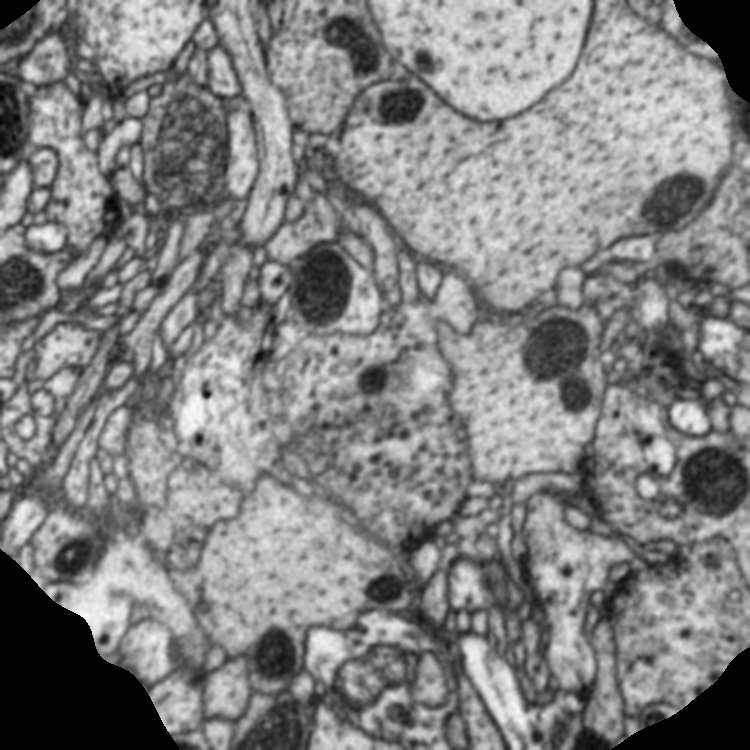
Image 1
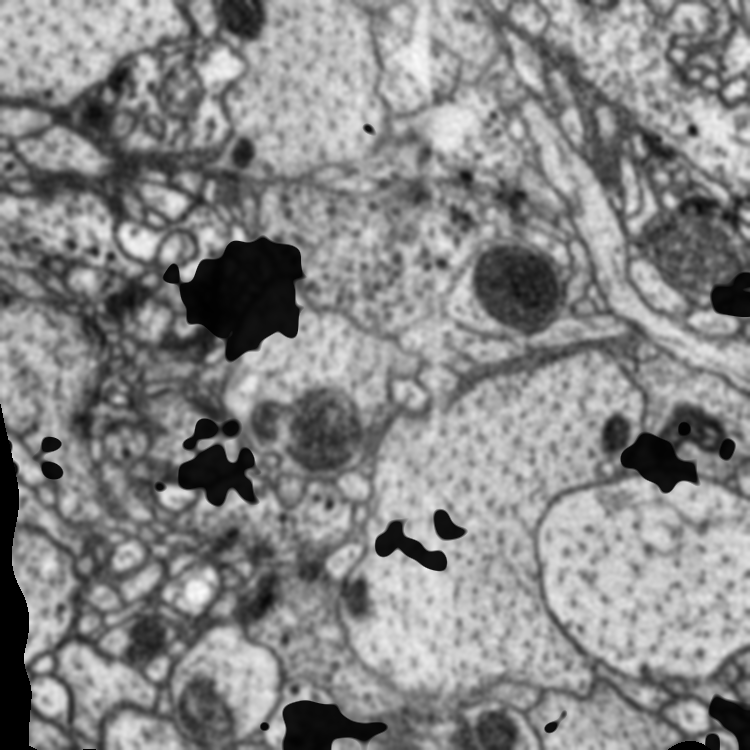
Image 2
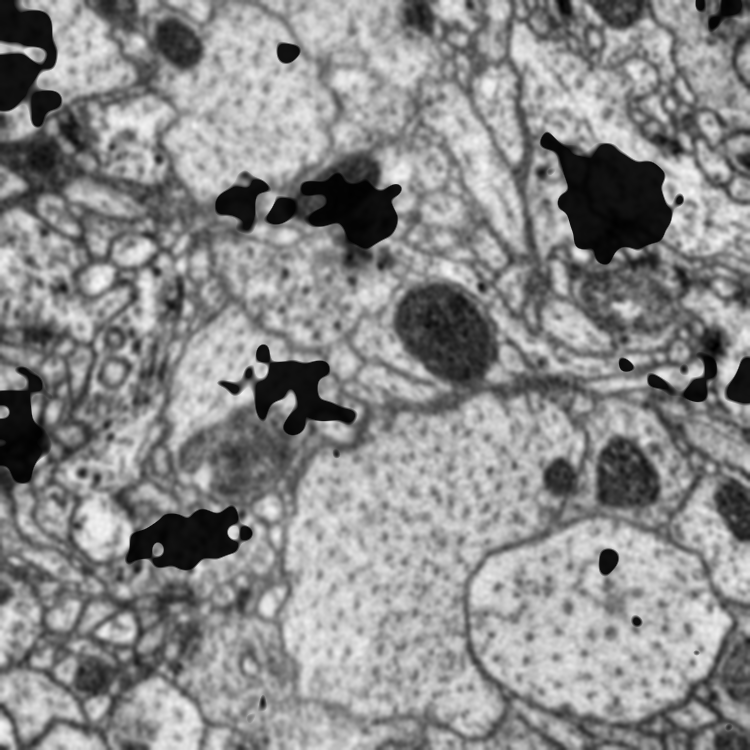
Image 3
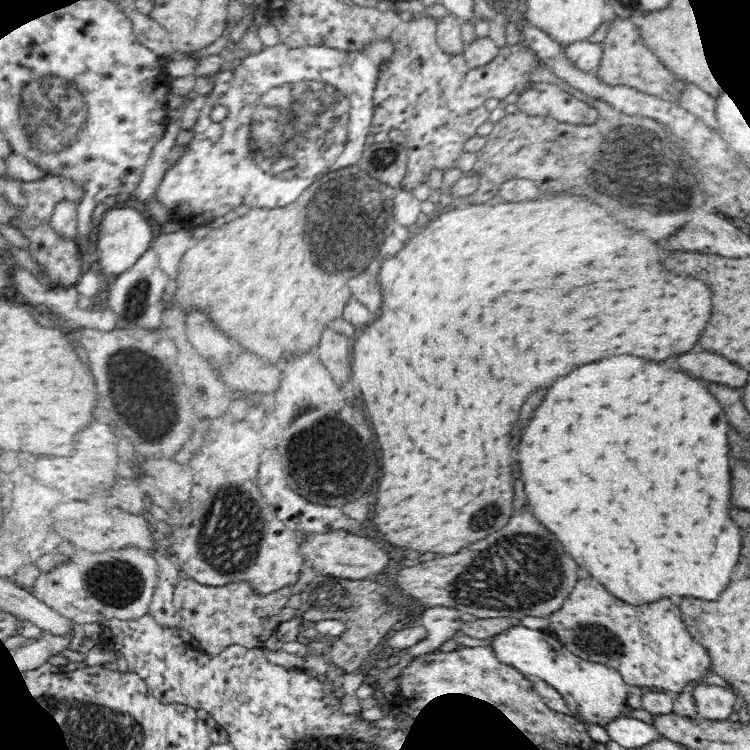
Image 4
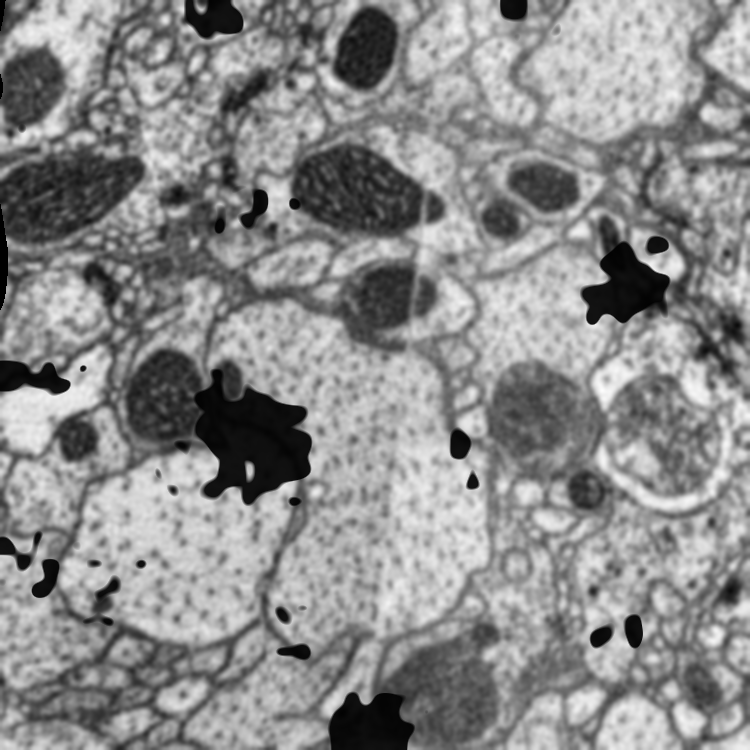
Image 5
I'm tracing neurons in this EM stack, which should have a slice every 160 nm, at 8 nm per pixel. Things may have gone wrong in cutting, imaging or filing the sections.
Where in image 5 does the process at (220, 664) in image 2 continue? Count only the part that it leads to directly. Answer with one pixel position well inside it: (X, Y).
(635, 734)

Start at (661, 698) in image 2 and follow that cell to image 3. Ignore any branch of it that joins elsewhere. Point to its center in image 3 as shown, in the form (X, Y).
(574, 740)

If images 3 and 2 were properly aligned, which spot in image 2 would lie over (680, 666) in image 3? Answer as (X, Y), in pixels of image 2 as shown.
(731, 602)

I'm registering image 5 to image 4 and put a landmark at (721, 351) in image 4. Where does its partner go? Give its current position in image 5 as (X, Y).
(240, 685)

